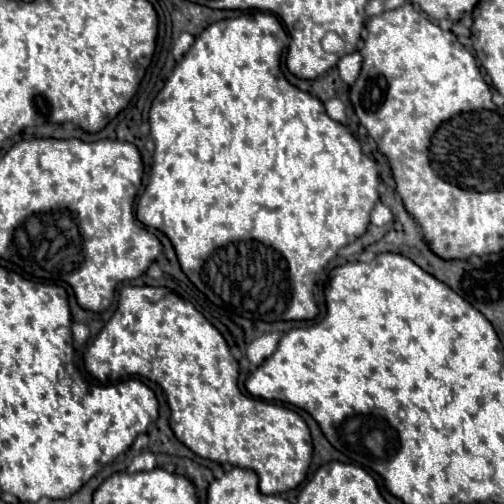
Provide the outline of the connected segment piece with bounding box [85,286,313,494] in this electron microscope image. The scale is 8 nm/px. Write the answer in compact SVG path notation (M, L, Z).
M125 286L115 314L85 350L85 368L101 384L115 384L127 376L141 376L161 384L173 414L171 428L175 436L203 458L255 470L263 494L287 492L307 478L313 442L305 420L289 408L245 396L237 386L239 364L221 332L191 302L169 288Z

